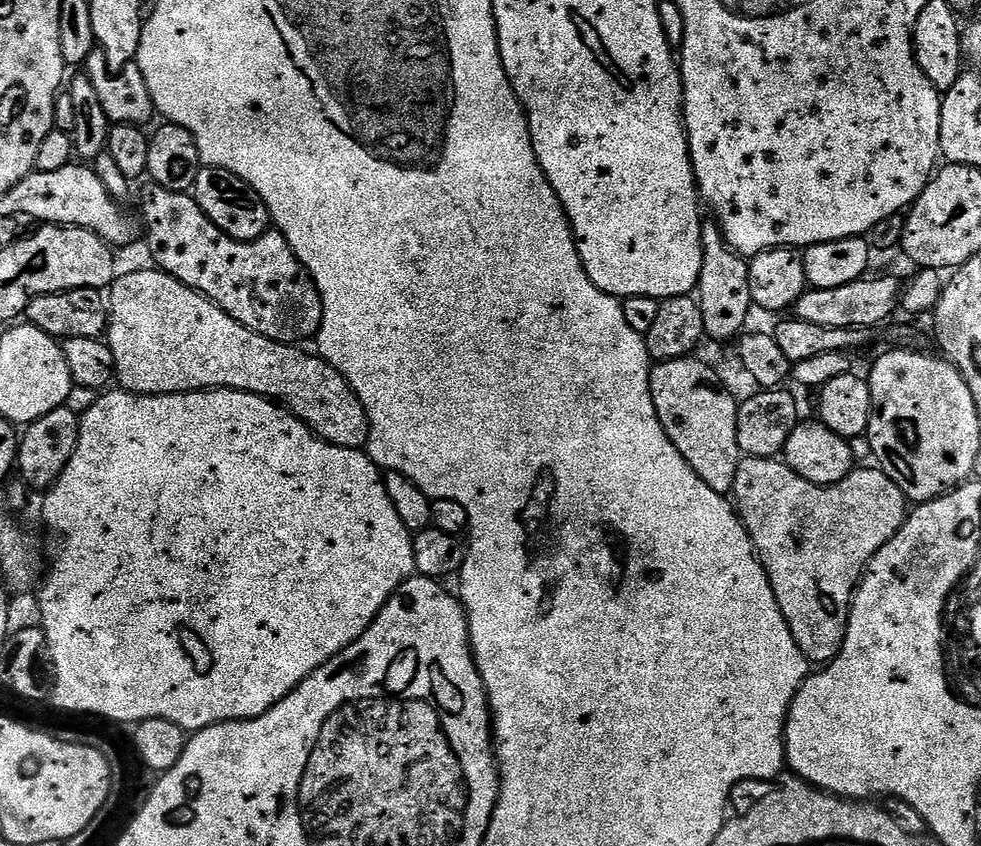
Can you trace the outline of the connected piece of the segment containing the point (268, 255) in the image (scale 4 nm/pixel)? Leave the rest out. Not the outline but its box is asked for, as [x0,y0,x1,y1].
[142,186,322,346]

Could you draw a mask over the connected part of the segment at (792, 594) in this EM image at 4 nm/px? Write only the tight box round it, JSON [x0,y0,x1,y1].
[730,456,906,666]

